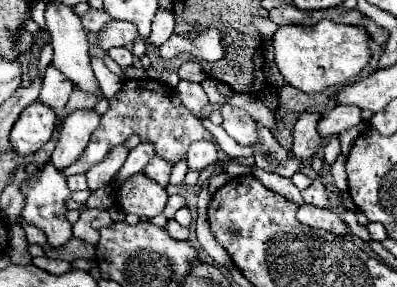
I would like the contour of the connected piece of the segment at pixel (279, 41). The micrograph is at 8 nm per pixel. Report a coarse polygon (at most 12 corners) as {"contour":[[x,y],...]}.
{"contour":[[282,26],[274,62],[302,92],[342,86],[370,62],[364,28]]}

